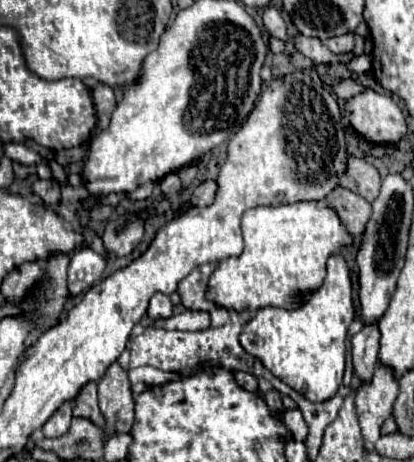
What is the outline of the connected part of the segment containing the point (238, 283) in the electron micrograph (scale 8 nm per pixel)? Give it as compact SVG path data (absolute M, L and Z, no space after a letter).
M317 202L285 206L255 206L241 218L245 248L237 258L225 258L209 278L205 298L227 310L259 310L265 306L295 308L299 296L313 292L325 278L325 262L353 238L337 212Z

